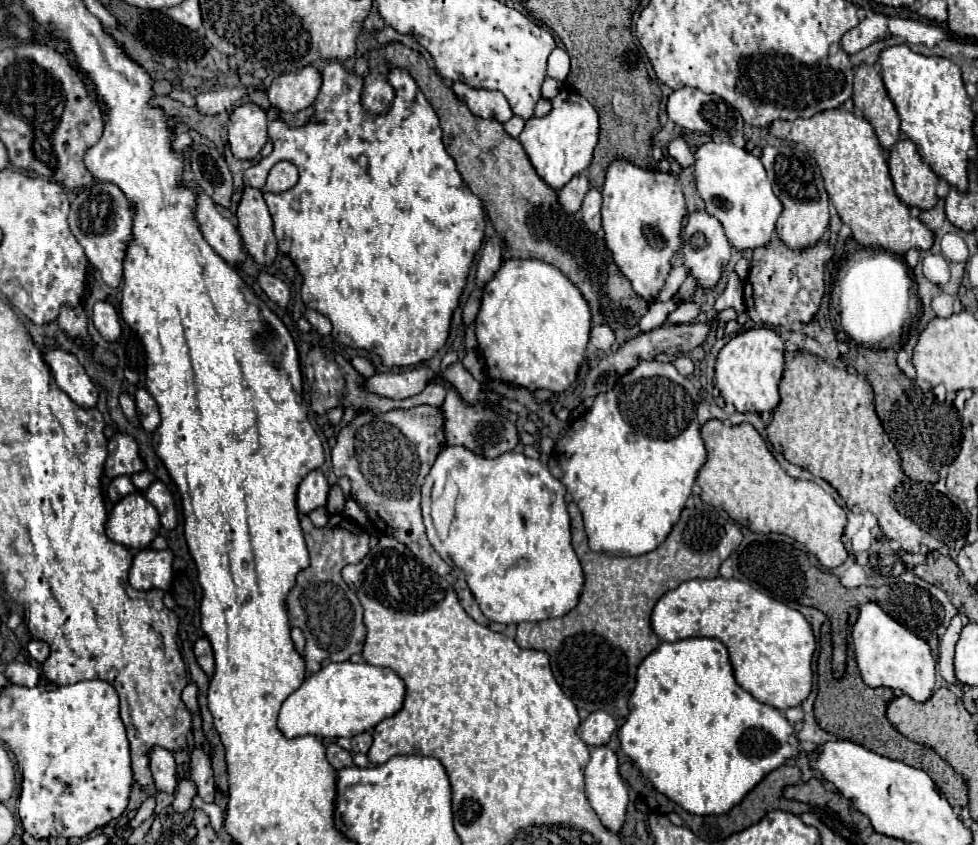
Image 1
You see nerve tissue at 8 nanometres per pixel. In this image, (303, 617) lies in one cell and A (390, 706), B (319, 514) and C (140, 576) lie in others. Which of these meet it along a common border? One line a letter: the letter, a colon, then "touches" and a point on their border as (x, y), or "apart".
A: touches (328, 663)
B: touches (314, 525)
C: apart

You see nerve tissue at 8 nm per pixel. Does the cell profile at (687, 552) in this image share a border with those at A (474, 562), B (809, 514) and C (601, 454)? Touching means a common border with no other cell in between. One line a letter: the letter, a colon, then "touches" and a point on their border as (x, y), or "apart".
A: touches (582, 570)
B: touches (734, 521)
C: touches (621, 554)

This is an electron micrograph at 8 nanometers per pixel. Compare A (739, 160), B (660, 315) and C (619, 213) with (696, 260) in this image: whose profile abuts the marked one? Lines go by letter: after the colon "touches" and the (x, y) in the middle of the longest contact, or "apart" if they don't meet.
A: touches (721, 225)
B: apart
C: touches (682, 231)

